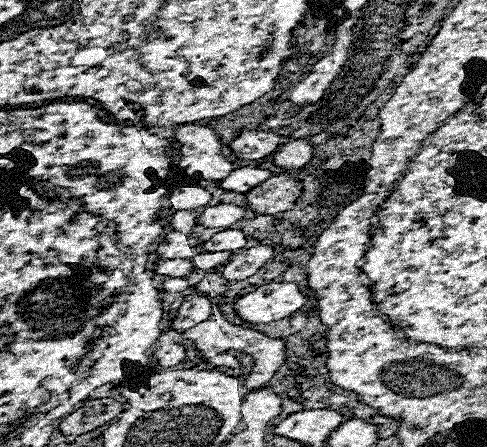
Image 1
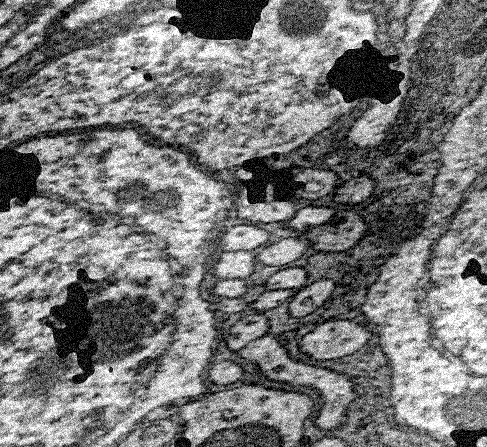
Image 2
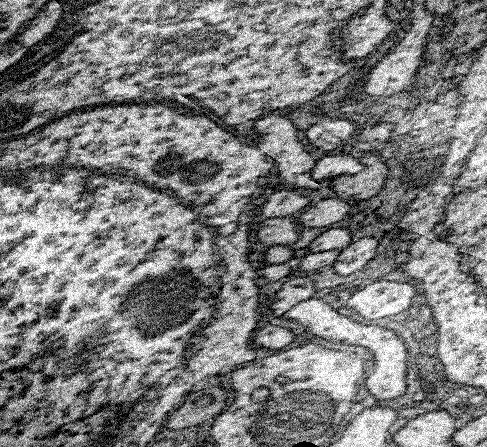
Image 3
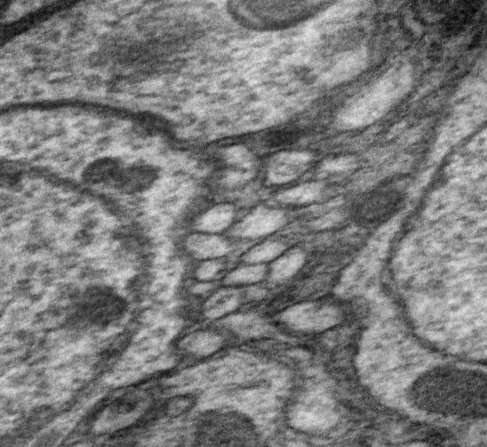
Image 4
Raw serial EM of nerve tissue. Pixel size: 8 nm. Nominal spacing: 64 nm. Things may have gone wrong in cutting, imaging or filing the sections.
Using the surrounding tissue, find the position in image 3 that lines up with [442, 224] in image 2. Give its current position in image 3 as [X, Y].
[455, 168]

